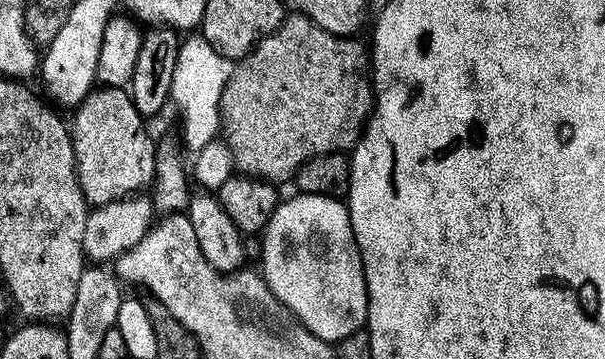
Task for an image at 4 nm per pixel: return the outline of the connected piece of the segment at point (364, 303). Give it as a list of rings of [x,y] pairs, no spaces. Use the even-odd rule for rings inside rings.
[[[298,193],[279,200],[272,219],[268,219],[260,234],[260,276],[282,306],[308,327],[312,335],[336,343],[344,335],[363,328],[368,315],[368,287],[364,279],[364,267],[360,251],[356,247],[354,232],[350,226],[349,208],[337,197]]]

